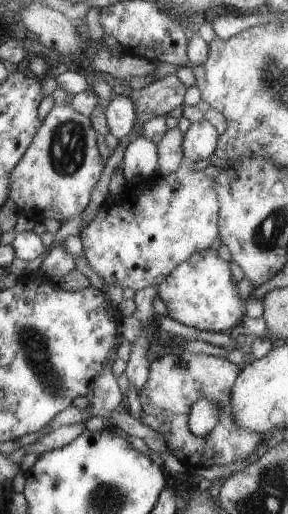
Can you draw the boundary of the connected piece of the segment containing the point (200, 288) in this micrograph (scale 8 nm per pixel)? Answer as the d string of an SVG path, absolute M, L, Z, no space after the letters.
M204 249L194 253L188 261L178 265L157 286L159 298L166 305L170 318L198 330L223 333L238 326L244 318L244 300L238 296L238 288L232 280L230 266L216 249Z

